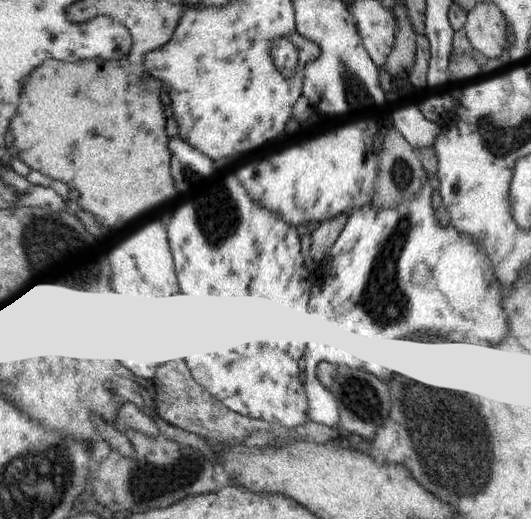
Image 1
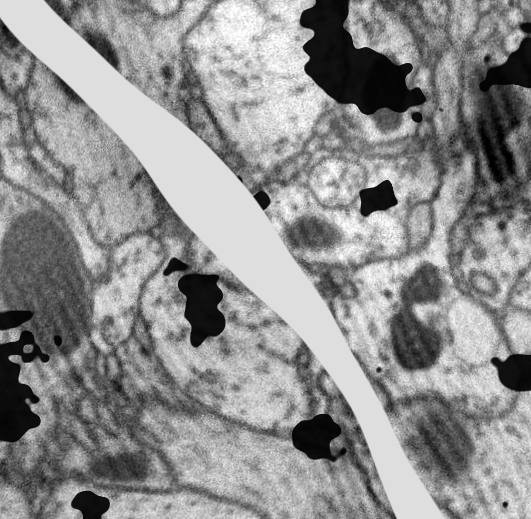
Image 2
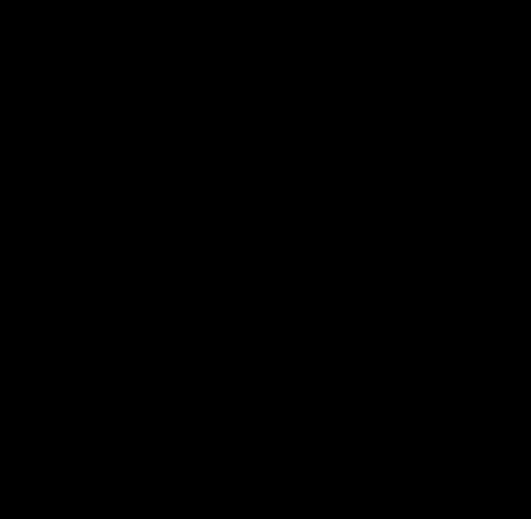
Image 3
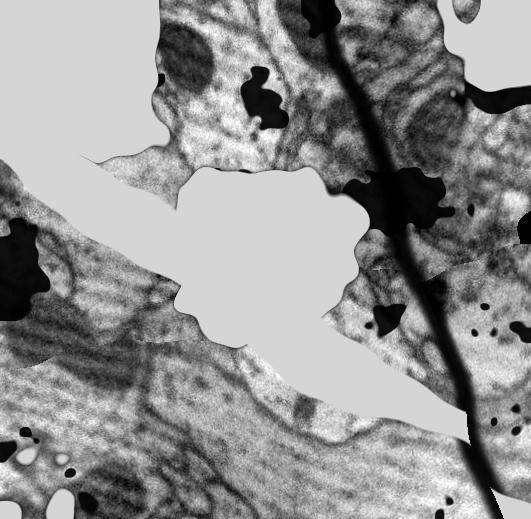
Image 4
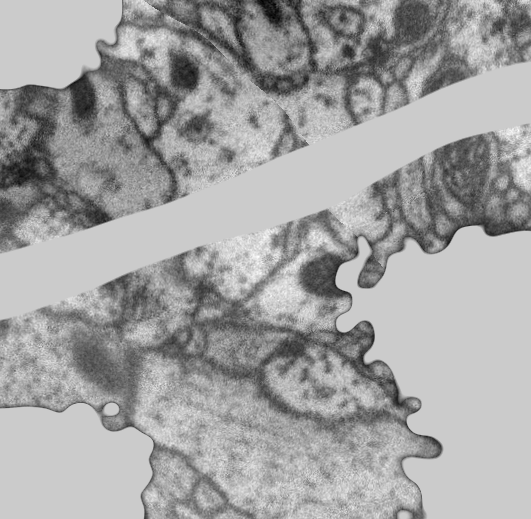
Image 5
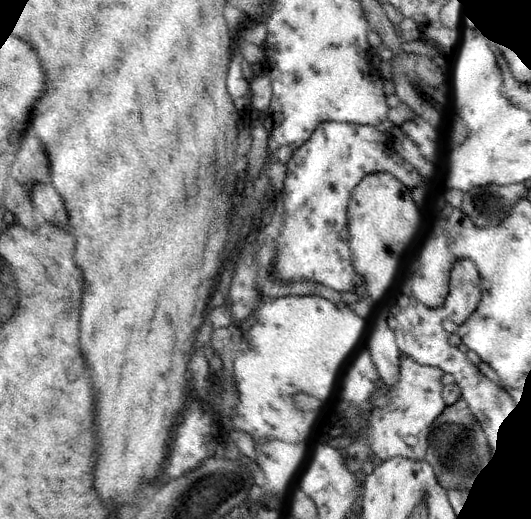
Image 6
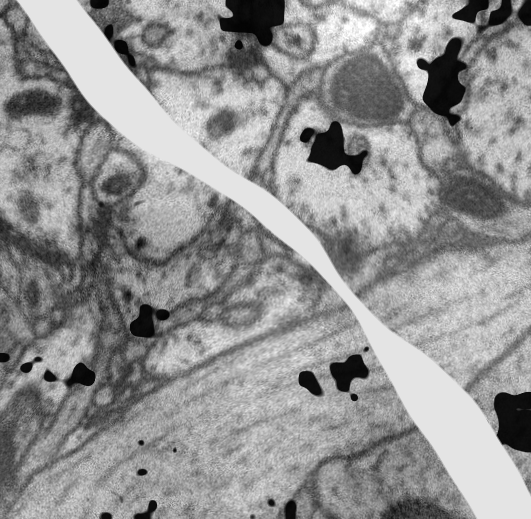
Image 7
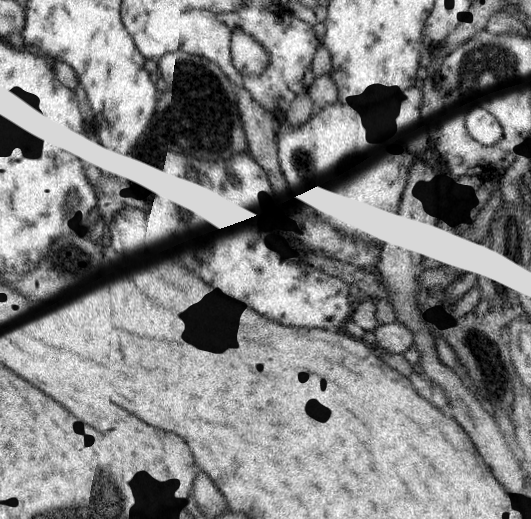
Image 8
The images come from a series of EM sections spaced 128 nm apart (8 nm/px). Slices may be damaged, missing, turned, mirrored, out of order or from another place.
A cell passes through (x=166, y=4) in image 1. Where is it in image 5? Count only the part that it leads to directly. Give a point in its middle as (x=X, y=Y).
(x=94, y=147)

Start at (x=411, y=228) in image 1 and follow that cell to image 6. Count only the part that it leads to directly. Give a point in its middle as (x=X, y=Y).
(x=317, y=54)

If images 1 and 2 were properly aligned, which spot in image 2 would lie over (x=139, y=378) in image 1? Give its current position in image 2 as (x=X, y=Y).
(x=99, y=357)

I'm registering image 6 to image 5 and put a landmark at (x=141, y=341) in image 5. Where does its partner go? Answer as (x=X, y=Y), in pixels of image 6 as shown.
(x=177, y=372)

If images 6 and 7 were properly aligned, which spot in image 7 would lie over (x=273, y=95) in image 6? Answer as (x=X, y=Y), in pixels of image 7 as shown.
(x=104, y=387)

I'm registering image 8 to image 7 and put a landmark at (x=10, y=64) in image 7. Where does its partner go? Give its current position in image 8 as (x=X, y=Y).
(x=512, y=13)

